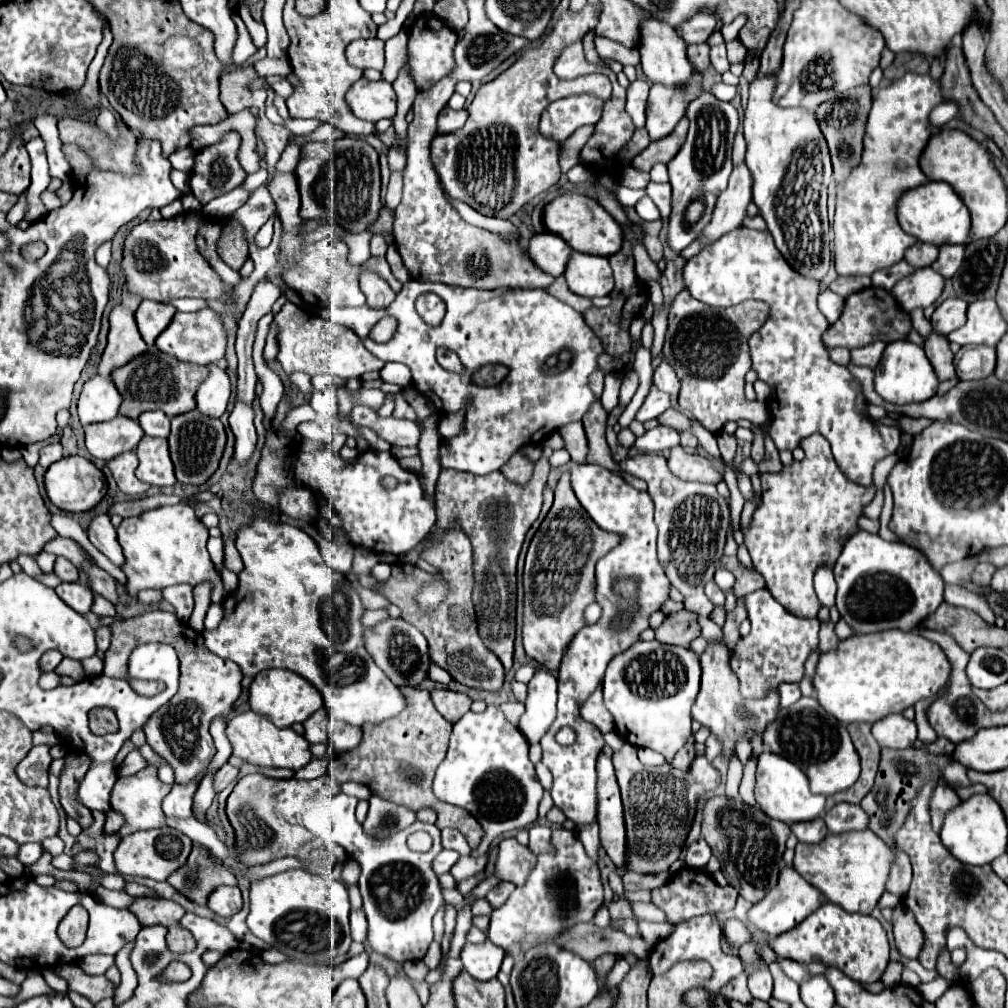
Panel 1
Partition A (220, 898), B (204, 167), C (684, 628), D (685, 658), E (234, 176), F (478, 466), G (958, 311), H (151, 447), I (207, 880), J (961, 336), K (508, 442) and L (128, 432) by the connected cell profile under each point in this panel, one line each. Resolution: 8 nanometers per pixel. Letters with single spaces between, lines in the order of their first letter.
A
B E
C
D
F K
G
H
I
J
L

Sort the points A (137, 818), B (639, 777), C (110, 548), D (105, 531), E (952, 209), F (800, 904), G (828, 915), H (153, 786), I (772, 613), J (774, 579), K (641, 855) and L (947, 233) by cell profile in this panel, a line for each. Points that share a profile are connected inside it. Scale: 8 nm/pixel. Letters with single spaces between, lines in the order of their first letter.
A H
B K
C D
E L
F
G
I
J

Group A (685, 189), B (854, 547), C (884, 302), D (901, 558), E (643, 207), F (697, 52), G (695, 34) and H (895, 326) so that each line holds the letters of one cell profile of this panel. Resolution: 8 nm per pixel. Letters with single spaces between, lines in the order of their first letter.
A
B D
C H
E
F
G

